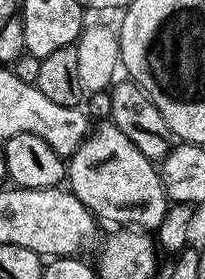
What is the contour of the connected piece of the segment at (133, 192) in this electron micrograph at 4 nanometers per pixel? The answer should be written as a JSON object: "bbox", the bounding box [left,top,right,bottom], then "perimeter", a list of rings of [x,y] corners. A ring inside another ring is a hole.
{"bbox":[65,121,168,231],"perimeter":[[[101,121],[88,134],[86,140],[79,144],[77,151],[68,158],[65,167],[67,187],[77,199],[81,200],[94,216],[103,222],[115,223],[117,227],[128,227],[139,231],[158,230],[161,221],[167,214],[168,200],[163,187],[163,180],[156,164],[142,155],[137,147],[129,141],[121,129],[110,121]]]}

